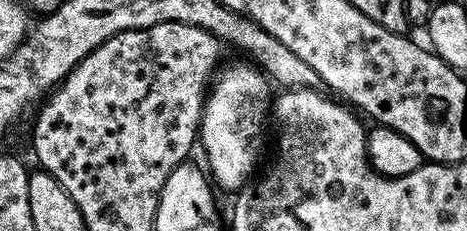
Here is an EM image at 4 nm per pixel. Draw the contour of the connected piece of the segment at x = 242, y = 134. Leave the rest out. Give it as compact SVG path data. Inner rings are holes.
M253 64L229 66L223 70L216 75L205 99L205 107L201 109L199 146L209 157L207 170L212 181L218 187L221 185L225 190L237 192L254 177L253 169L265 146L265 126L267 130L267 115L271 110L270 83Z

